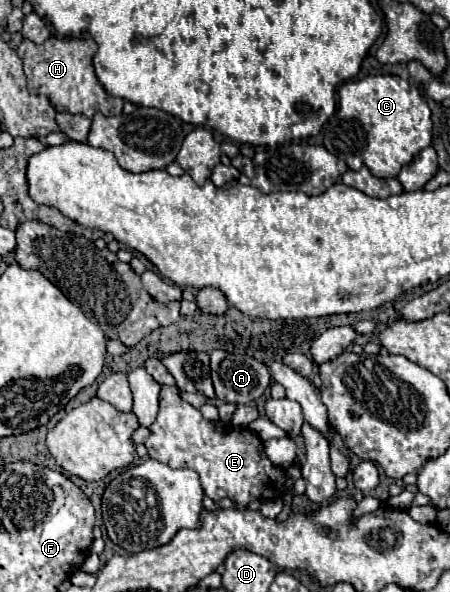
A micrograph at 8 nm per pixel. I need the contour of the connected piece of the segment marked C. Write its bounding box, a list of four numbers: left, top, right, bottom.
[324,74,432,178]

